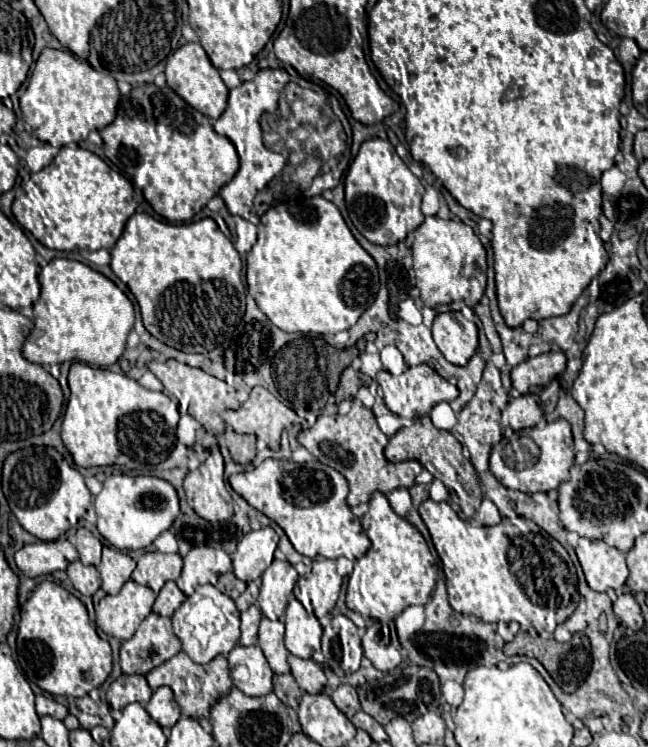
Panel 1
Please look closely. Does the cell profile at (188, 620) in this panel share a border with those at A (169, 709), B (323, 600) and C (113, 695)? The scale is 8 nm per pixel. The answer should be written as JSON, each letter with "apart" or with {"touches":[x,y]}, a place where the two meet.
{"A":"apart","B":"apart","C":"apart"}

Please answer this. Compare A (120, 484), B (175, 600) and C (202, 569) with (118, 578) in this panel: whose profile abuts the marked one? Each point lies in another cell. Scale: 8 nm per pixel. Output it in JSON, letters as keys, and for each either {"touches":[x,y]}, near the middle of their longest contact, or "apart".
{"A":{"touches":[115,547]},"B":"apart","C":"apart"}

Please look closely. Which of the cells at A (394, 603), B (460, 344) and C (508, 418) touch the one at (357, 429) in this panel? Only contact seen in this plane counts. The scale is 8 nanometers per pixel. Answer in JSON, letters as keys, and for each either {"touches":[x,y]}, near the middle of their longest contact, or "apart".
{"A":{"touches":[377,491]},"B":"apart","C":"apart"}

